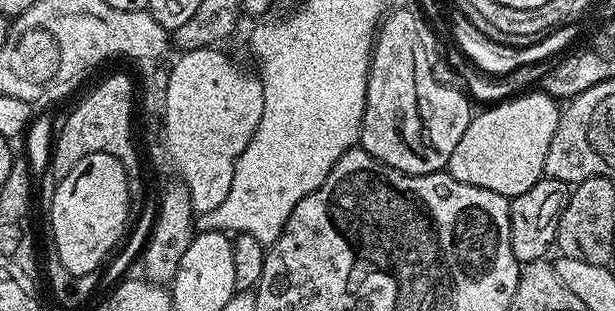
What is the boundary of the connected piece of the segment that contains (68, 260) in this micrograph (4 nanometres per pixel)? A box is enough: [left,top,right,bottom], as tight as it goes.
[49,152,131,274]

